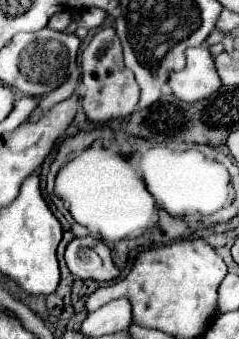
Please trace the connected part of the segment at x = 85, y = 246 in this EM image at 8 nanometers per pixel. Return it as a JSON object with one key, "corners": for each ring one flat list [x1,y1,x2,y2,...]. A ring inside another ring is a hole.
{"corners":[[76,237,66,247,66,265,70,273,78,279,92,281,112,281,118,269,112,263,110,249,102,239,96,237]]}

